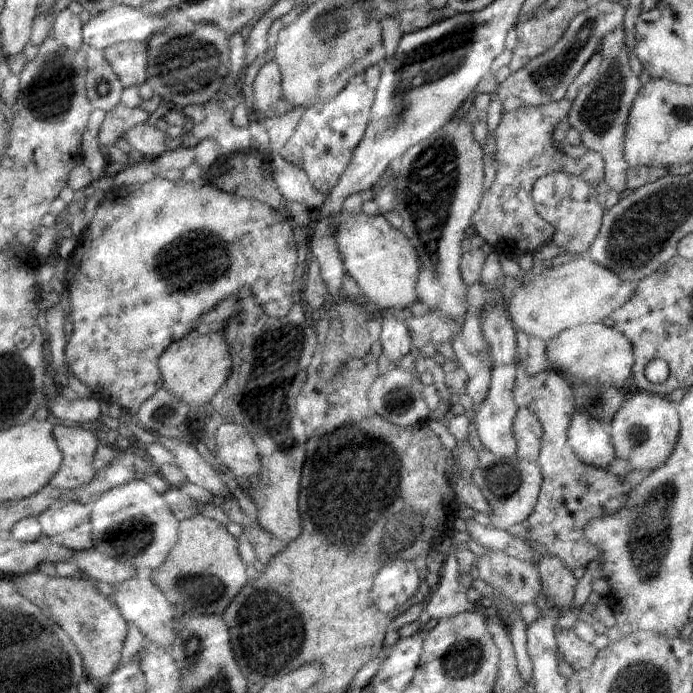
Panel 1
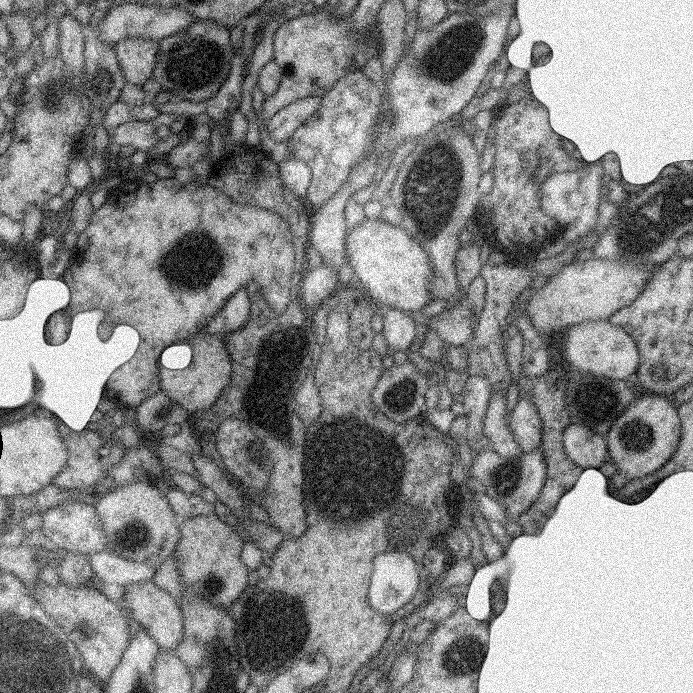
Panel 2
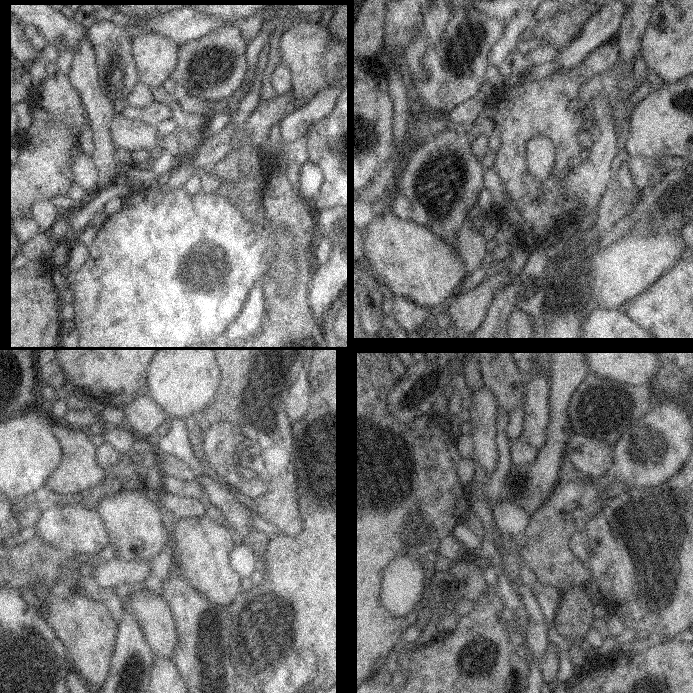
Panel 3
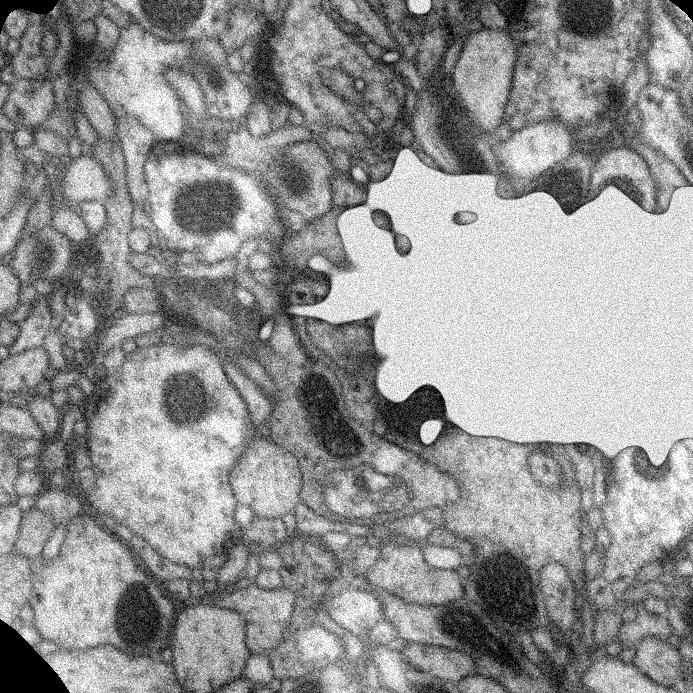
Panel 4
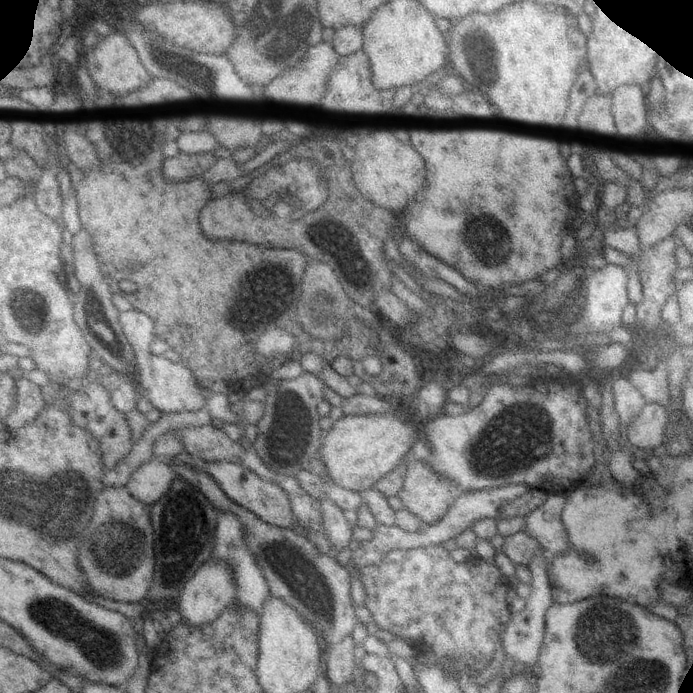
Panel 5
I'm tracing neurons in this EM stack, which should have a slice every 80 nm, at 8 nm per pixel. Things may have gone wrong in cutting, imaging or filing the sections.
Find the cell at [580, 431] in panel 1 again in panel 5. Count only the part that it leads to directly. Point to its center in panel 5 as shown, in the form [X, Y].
[147, 483]

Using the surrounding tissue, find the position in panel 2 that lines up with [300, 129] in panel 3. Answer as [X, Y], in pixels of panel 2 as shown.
[290, 125]

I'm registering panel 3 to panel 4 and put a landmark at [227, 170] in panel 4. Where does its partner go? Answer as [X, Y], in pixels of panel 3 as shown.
[403, 130]

